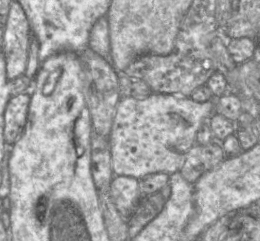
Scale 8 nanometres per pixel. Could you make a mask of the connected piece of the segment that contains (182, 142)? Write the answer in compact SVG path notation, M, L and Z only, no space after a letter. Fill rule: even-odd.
M151 93L143 98L119 100L108 143L114 176L141 180L148 174L179 172L189 149L196 143L196 133L214 114L215 98L196 102L190 97Z

